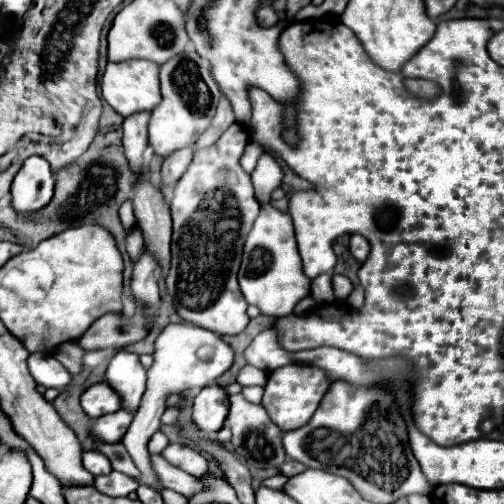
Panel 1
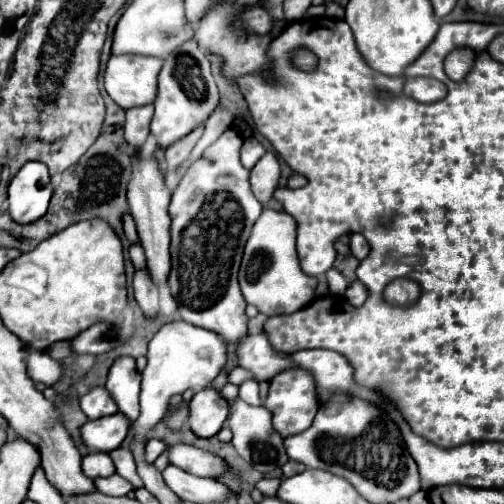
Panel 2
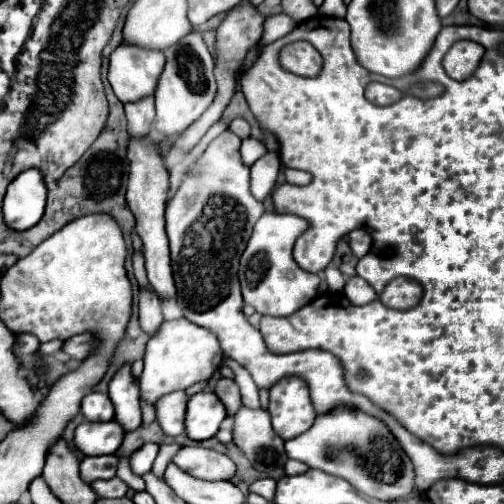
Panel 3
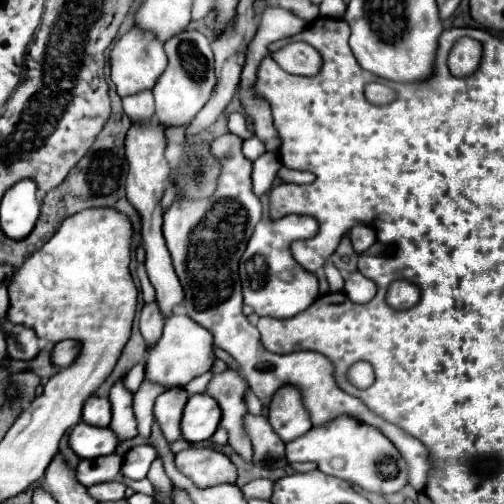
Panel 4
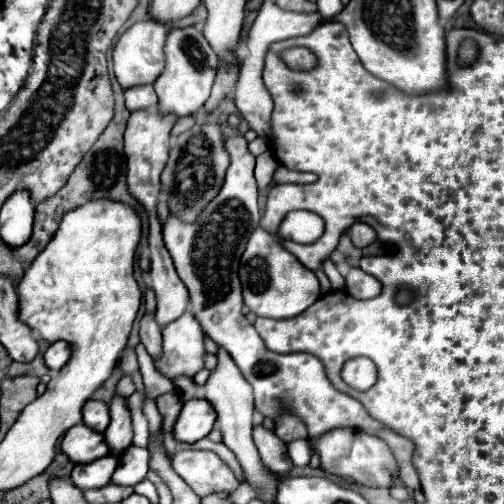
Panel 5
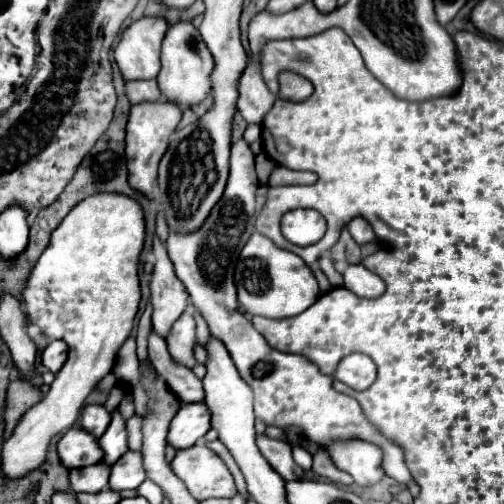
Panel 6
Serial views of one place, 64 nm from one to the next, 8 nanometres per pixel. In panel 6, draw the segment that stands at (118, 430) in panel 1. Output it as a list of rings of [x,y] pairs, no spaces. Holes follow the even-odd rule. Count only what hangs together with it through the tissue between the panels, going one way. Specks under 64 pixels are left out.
[[[80,426],[70,428],[58,442],[58,454],[66,468],[84,468],[102,460],[104,452],[98,438]]]

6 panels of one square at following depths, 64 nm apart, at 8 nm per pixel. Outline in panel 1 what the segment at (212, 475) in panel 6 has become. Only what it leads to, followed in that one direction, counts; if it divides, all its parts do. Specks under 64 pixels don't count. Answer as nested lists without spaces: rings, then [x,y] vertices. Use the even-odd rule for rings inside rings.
[[[168,444],[162,452],[162,456],[176,468],[200,478],[208,472],[208,460],[196,452],[194,448],[190,446],[184,446],[184,444]]]

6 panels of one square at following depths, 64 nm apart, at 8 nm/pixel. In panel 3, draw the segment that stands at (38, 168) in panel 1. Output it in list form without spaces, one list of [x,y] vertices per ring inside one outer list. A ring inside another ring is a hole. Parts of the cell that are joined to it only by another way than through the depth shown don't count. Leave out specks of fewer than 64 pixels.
[[[28,168],[20,172],[8,186],[4,198],[4,220],[10,228],[28,230],[32,228],[44,214],[48,198],[48,188],[44,184],[44,176],[38,168]]]

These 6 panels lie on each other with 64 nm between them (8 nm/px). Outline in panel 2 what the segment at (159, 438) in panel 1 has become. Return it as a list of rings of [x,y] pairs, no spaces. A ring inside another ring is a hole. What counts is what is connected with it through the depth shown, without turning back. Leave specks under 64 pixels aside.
[[[158,438],[148,440],[148,444],[146,444],[146,460],[154,462],[164,450],[166,450],[166,442],[164,440],[158,440]]]

